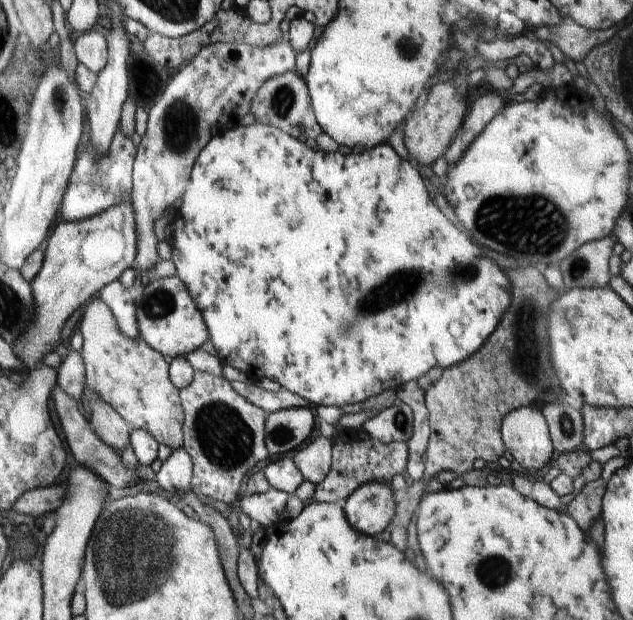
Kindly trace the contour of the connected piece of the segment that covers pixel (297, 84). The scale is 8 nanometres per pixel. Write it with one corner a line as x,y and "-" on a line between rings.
296,71
270,76
251,99
249,112
254,115
256,124
273,125
296,139
306,139
306,143
313,143
323,133
316,121
305,79

